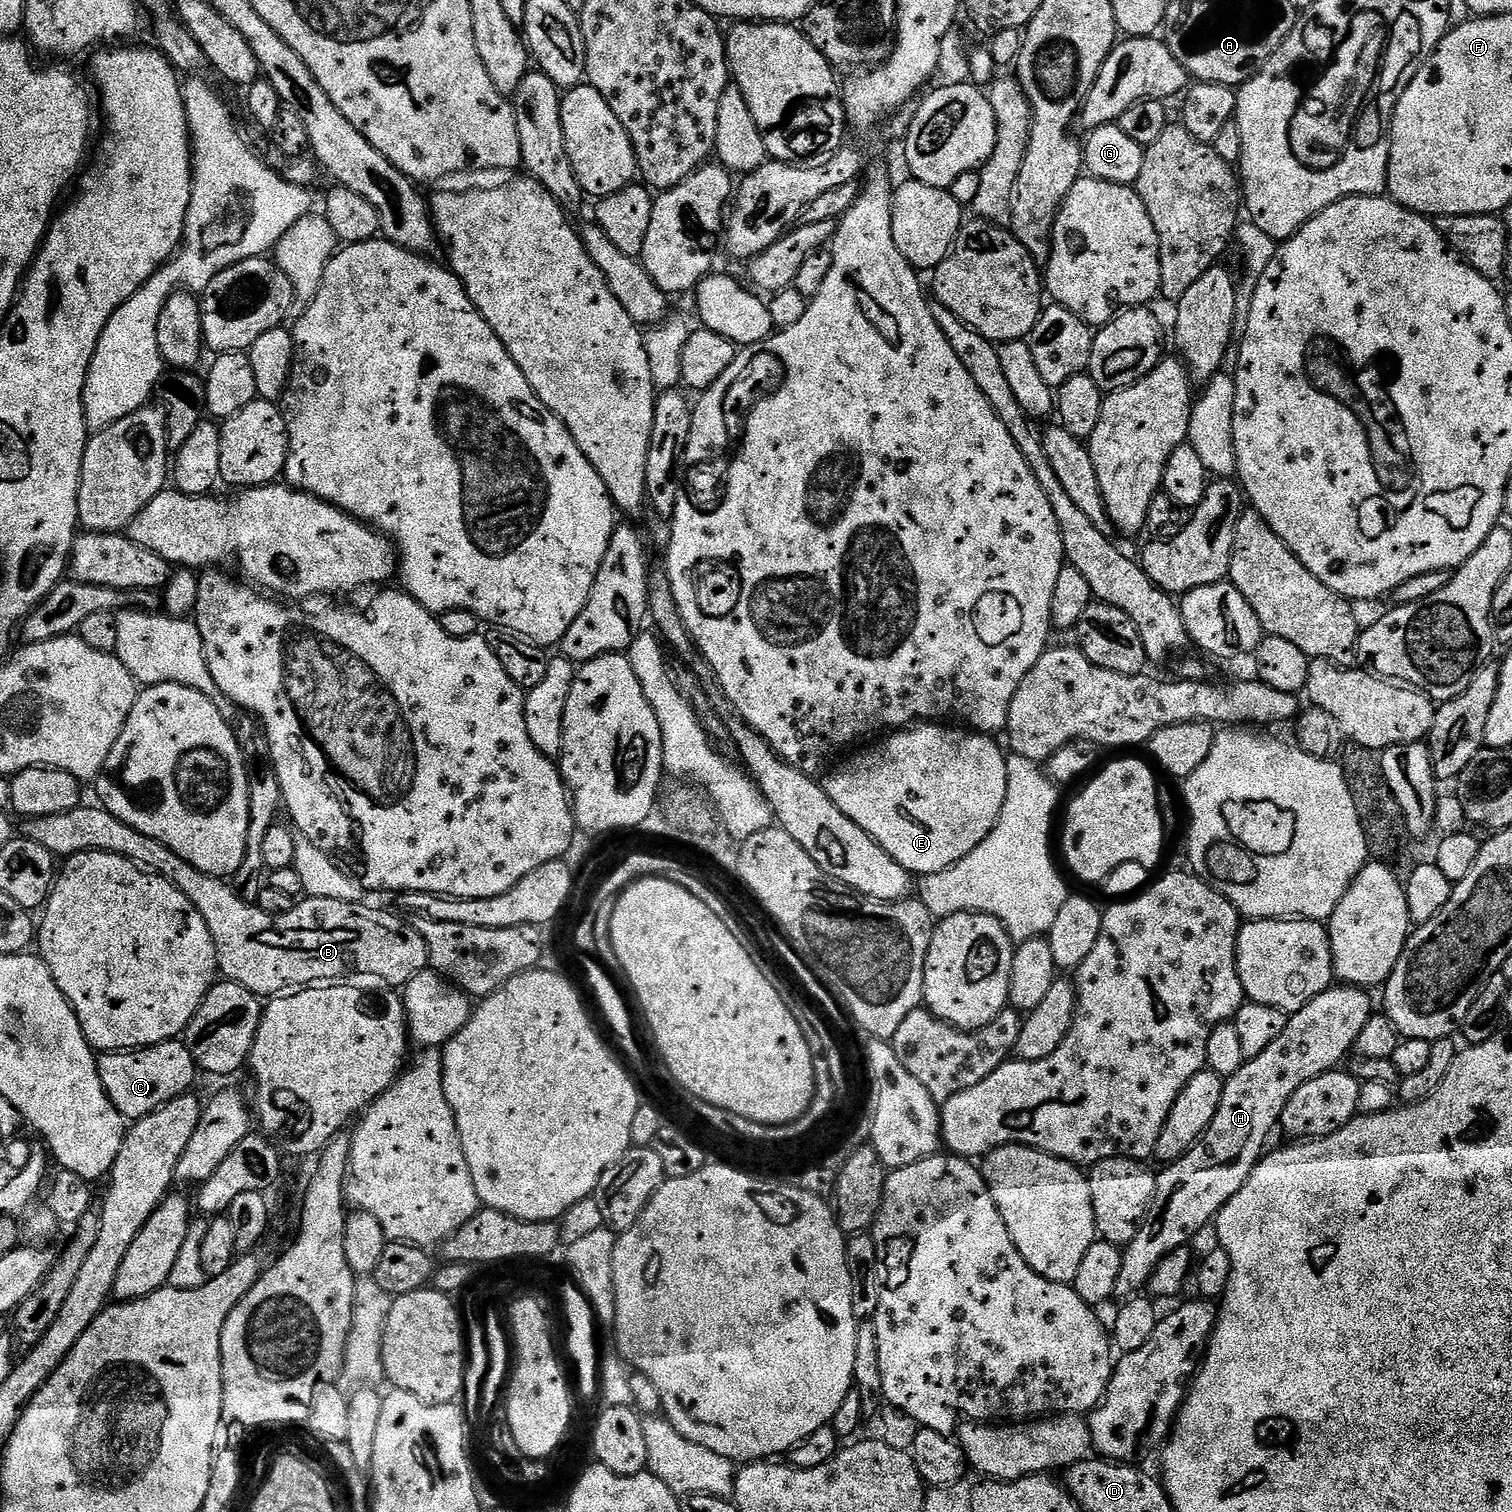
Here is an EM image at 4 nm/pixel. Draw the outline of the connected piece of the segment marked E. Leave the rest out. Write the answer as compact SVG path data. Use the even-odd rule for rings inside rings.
M920 722L915 726L893 731L881 740L884 740L881 744L876 744L873 748L868 748L865 752L850 757L841 768L836 768L829 774L828 780L823 781L825 790L830 794L830 802L834 802L834 806L838 806L838 810L842 810L842 814L846 814L850 822L862 826L862 830L866 830L866 834L870 834L870 838L874 838L874 842L878 842L878 846L882 846L882 850L886 850L886 854L890 854L890 858L894 858L894 862L898 862L898 866L902 866L907 872L922 877L952 868L962 858L966 858L966 854L970 854L974 846L983 842L990 834L990 830L994 830L1002 814L1002 802L1006 802L1006 782L1008 781L1006 770L1008 756L1005 749L1003 747L1000 749L992 741L995 739L991 735L975 730L961 730L956 726L945 726L940 722Z

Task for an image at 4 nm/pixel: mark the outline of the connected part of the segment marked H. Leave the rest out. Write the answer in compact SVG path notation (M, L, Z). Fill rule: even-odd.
M1333 986L1318 994L1302 1009L1289 1015L1286 1030L1278 1037L1267 1050L1262 1050L1258 1058L1245 1060L1242 1070L1238 1074L1227 1077L1222 1090L1222 1102L1218 1102L1218 1114L1214 1114L1214 1122L1204 1132L1204 1136L1182 1158L1173 1164L1161 1167L1156 1177L1156 1189L1152 1205L1148 1207L1148 1215L1140 1225L1138 1234L1123 1249L1122 1274L1118 1274L1116 1296L1131 1298L1143 1293L1148 1287L1148 1280L1152 1277L1153 1270L1170 1254L1170 1250L1191 1245L1192 1239L1211 1225L1216 1215L1246 1186L1246 1178L1254 1170L1254 1166L1265 1155L1264 1143L1272 1136L1272 1131L1277 1131L1282 1110L1286 1110L1286 1102L1310 1078L1318 1078L1322 1074L1339 1069L1345 1063L1347 1052L1351 1053L1356 1047L1358 1034L1362 1034L1362 1026L1374 1014L1372 1000L1367 991L1355 986Z

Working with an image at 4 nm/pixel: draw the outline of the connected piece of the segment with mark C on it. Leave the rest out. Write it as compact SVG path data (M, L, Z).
M179 1039L155 1044L153 1048L138 1048L126 1052L105 1052L96 1061L102 1086L124 1116L125 1121L135 1122L157 1112L163 1104L185 1095L198 1077L198 1069L187 1043Z

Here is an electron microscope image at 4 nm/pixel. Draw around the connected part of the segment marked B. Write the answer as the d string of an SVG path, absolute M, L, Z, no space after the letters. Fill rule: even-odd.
M81 806L49 816L34 816L23 821L22 832L25 837L56 858L77 856L83 852L109 852L131 860L133 864L143 866L147 871L163 876L164 879L182 890L186 898L202 914L206 926L210 930L210 938L214 938L216 962L219 971L235 984L246 986L254 995L261 998L275 998L293 990L306 988L330 988L333 984L351 984L353 988L363 988L365 992L375 993L377 990L400 990L414 978L414 974L425 971L429 967L428 947L411 923L399 920L392 912L383 912L380 908L367 908L367 903L351 904L338 902L334 898L301 899L286 914L271 916L263 912L255 903L246 901L239 891L227 879L210 874L202 874L190 862L178 858L174 850L162 846L154 838L146 838L146 834L138 834L134 826L126 826L114 814L110 814L103 806L87 808Z

